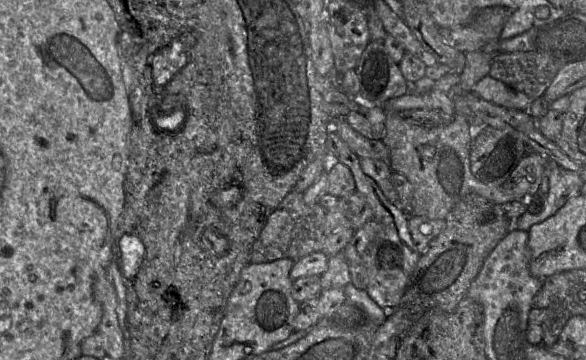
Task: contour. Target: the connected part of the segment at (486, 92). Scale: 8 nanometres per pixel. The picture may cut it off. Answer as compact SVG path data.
M490 75L478 81L473 86L471 92L486 101L508 109L528 111L533 101L524 93L512 89L505 83L492 78Z

